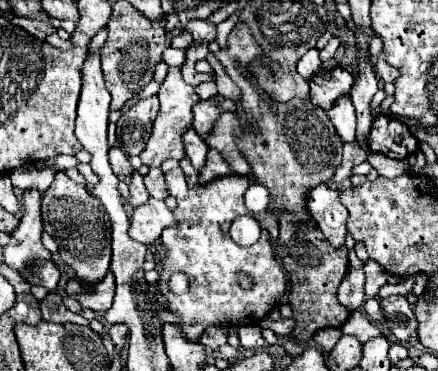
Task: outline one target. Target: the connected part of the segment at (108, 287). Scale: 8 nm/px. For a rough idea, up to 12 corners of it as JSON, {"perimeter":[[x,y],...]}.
{"perimeter":[[114,275],[78,287],[70,277],[62,287],[84,309],[108,311],[114,299]]}

